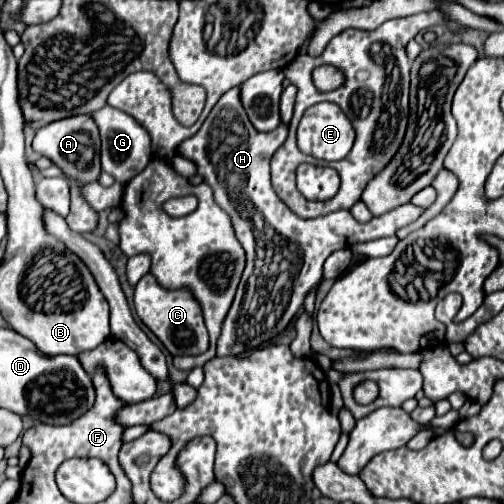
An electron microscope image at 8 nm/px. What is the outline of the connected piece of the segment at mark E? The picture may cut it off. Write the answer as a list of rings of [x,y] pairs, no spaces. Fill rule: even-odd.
[[[321,102],[305,110],[297,128],[301,152],[319,160],[341,160],[349,154],[355,132],[337,104]]]

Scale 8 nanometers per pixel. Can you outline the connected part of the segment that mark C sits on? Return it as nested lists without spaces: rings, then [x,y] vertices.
[[[145,274],[135,286],[133,304],[141,322],[163,342],[163,346],[171,352],[171,356],[201,354],[207,350],[209,336],[203,324],[201,306],[197,304],[197,300],[193,300],[193,292],[189,292],[189,288],[177,290],[161,288],[151,274]]]

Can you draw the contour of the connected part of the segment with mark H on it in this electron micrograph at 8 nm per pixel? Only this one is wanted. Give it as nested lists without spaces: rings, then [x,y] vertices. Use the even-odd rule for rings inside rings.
[[[237,86],[219,98],[199,132],[177,146],[181,156],[197,162],[199,174],[213,188],[215,202],[231,216],[235,234],[247,252],[243,278],[217,340],[217,356],[239,356],[281,334],[303,308],[305,296],[321,282],[323,262],[329,254],[349,248],[355,242],[395,236],[399,228],[411,224],[425,212],[425,208],[409,202],[367,224],[359,224],[349,210],[311,220],[299,218],[271,188],[269,160],[285,138],[285,124],[269,134],[261,134],[253,128],[241,104],[241,86]]]

